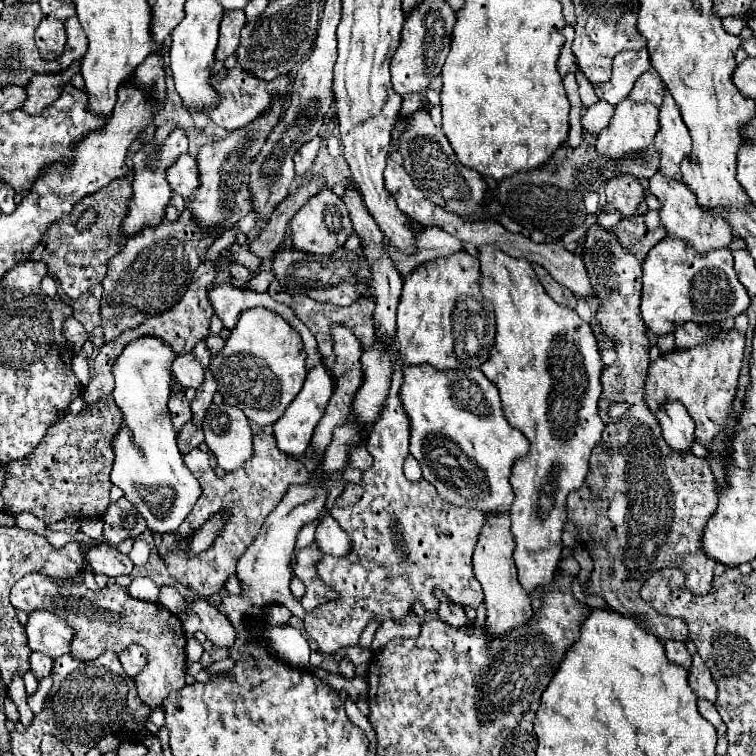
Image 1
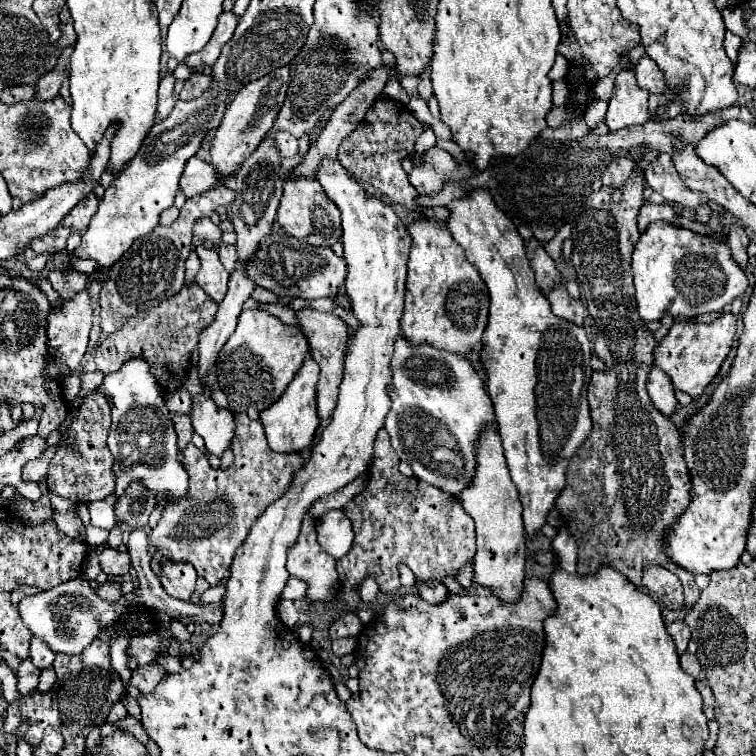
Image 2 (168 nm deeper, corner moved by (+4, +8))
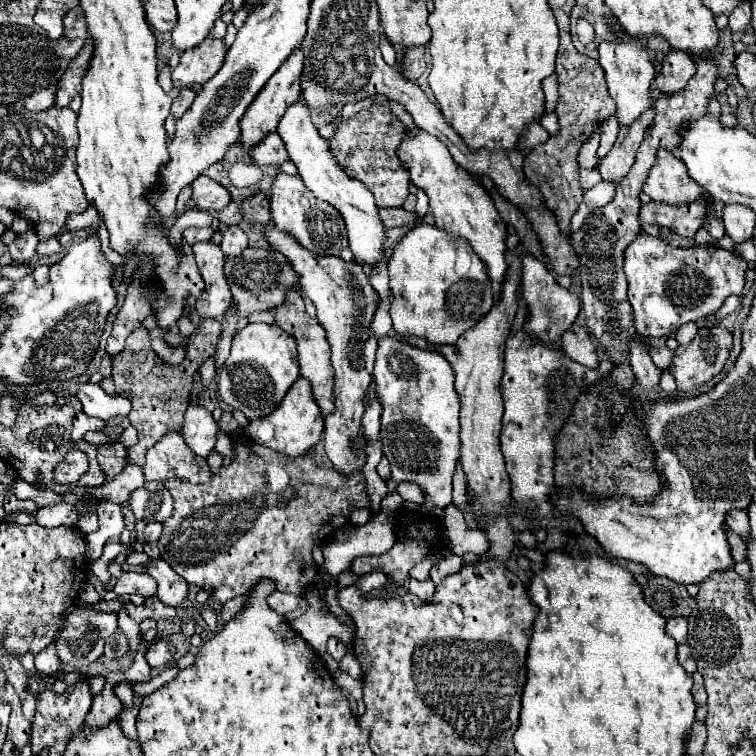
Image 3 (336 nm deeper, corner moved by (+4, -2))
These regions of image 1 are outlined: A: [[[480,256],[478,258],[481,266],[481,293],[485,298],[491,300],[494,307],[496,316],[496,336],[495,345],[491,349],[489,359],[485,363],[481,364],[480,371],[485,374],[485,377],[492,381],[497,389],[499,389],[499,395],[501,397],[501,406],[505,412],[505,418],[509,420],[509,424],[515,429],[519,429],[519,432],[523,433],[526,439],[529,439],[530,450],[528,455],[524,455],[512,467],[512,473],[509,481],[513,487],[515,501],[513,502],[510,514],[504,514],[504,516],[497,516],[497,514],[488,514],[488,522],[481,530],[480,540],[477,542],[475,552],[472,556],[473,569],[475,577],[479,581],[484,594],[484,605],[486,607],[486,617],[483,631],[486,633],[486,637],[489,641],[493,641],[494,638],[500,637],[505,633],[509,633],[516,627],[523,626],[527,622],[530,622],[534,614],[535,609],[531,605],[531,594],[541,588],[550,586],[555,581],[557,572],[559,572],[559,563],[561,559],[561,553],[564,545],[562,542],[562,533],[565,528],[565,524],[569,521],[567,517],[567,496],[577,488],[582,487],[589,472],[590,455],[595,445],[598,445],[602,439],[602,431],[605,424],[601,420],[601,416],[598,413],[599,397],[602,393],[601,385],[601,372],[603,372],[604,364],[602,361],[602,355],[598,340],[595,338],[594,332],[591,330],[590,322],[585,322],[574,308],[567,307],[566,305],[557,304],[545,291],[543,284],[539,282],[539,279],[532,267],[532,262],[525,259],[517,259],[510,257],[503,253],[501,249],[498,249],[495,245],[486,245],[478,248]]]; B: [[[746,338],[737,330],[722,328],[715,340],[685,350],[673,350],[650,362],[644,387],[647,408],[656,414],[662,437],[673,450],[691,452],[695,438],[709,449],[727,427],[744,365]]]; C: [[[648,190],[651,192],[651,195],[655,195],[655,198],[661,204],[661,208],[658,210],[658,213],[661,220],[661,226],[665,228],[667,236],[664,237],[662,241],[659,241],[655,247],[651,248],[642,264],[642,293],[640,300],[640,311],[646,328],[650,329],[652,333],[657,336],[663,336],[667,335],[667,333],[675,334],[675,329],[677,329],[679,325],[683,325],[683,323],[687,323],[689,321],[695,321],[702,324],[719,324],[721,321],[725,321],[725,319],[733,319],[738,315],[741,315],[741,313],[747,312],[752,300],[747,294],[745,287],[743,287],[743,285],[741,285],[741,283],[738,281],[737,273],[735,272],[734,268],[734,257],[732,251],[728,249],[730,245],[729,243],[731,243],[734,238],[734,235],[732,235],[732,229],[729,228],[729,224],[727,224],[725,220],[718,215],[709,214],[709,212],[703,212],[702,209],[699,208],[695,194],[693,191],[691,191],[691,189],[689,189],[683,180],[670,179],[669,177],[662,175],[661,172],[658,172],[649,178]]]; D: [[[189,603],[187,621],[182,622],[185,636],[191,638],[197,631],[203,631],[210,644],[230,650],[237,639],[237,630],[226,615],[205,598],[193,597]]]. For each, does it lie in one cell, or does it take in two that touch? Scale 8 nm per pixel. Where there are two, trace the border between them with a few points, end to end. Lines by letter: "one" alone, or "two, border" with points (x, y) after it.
A: two, border (510, 514), (510, 533), (514, 541), (512, 559), (517, 570), (517, 580), (530, 596)
B: two, border (655, 413), (659, 412), (669, 402), (679, 401), (692, 418), (695, 425), (695, 437)
C: two, border (667, 236), (686, 240), (701, 255), (717, 248), (727, 248)
D: one

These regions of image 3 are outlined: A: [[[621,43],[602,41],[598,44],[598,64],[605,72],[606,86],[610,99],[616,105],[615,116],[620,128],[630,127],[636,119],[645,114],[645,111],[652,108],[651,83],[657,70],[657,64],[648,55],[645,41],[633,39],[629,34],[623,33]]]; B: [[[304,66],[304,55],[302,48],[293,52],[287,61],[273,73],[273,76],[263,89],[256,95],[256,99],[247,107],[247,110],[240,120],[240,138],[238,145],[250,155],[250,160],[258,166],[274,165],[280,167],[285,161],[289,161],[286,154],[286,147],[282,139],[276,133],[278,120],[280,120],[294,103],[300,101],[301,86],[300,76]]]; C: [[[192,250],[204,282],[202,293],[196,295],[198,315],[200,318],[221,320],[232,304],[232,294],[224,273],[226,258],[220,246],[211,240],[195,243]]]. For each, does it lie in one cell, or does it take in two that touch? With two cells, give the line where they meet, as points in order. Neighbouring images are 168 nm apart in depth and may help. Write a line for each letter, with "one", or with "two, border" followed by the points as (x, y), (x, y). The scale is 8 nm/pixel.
A: one
B: two, border (275, 132), (269, 132), (248, 154)
C: one

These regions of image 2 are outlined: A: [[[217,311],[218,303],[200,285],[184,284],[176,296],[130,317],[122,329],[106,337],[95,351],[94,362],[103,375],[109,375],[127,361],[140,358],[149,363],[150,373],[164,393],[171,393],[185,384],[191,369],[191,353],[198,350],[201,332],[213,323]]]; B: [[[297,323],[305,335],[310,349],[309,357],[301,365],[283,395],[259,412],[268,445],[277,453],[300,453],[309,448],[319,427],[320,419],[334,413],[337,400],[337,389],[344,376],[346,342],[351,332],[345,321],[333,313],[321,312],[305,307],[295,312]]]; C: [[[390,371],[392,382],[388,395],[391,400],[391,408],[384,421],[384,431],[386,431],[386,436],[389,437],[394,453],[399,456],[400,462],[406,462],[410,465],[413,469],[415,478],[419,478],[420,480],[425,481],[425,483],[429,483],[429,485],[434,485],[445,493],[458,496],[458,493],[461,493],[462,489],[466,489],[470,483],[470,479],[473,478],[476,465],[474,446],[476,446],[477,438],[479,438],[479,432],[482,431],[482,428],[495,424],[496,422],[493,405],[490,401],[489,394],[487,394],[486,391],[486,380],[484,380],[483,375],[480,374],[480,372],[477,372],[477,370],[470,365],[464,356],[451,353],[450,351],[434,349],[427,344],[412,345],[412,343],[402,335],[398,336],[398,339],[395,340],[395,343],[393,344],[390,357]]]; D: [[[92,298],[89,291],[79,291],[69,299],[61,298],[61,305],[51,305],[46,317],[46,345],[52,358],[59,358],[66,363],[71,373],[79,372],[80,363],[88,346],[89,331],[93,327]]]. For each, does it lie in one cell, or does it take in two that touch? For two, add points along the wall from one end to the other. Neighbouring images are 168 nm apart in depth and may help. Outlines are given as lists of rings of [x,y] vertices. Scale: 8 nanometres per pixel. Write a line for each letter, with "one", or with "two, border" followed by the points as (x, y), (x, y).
A: one
B: two, border (309, 356), (319, 368), (315, 386), (315, 406), (317, 415), (320, 418)
C: one
D: one

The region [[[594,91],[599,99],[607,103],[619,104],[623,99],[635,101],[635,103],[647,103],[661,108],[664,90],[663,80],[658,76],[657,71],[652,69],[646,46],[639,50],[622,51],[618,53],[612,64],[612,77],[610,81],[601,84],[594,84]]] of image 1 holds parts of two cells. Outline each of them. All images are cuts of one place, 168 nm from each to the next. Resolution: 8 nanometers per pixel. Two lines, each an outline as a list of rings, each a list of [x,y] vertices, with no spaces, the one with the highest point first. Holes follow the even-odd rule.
[[[646,46],[639,50],[622,51],[613,60],[611,80],[594,84],[594,91],[599,99],[617,105],[628,98],[636,79],[649,69],[652,66]]]
[[[655,69],[639,76],[628,95],[628,100],[635,101],[635,103],[647,103],[661,108],[663,102],[664,90],[666,90],[663,80],[658,76]]]

